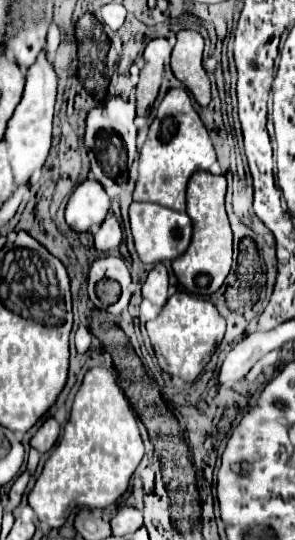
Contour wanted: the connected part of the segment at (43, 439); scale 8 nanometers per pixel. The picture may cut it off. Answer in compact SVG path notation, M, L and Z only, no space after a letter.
M49 417L49 419L37 429L37 433L33 435L33 439L31 439L31 447L37 447L39 453L49 451L49 449L53 447L53 443L57 441L57 437L59 437L59 429L61 429L61 427L59 427L57 419Z

